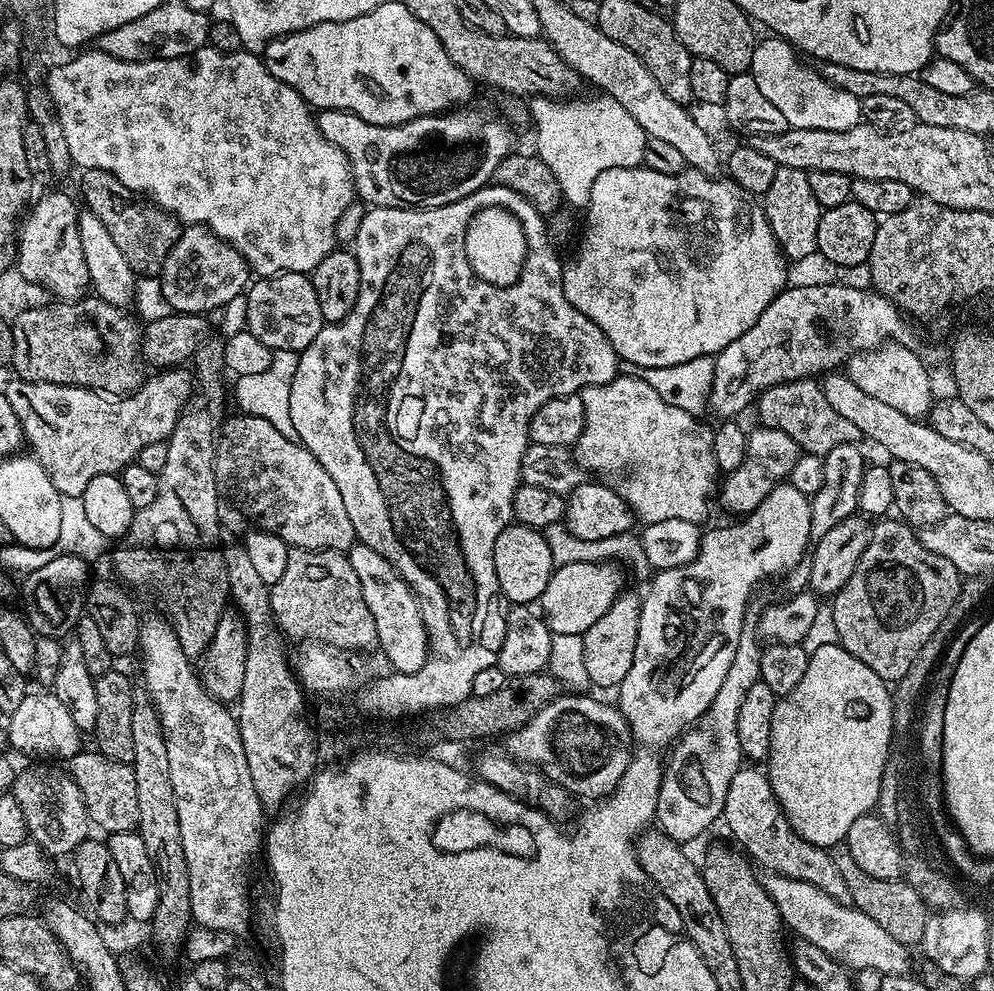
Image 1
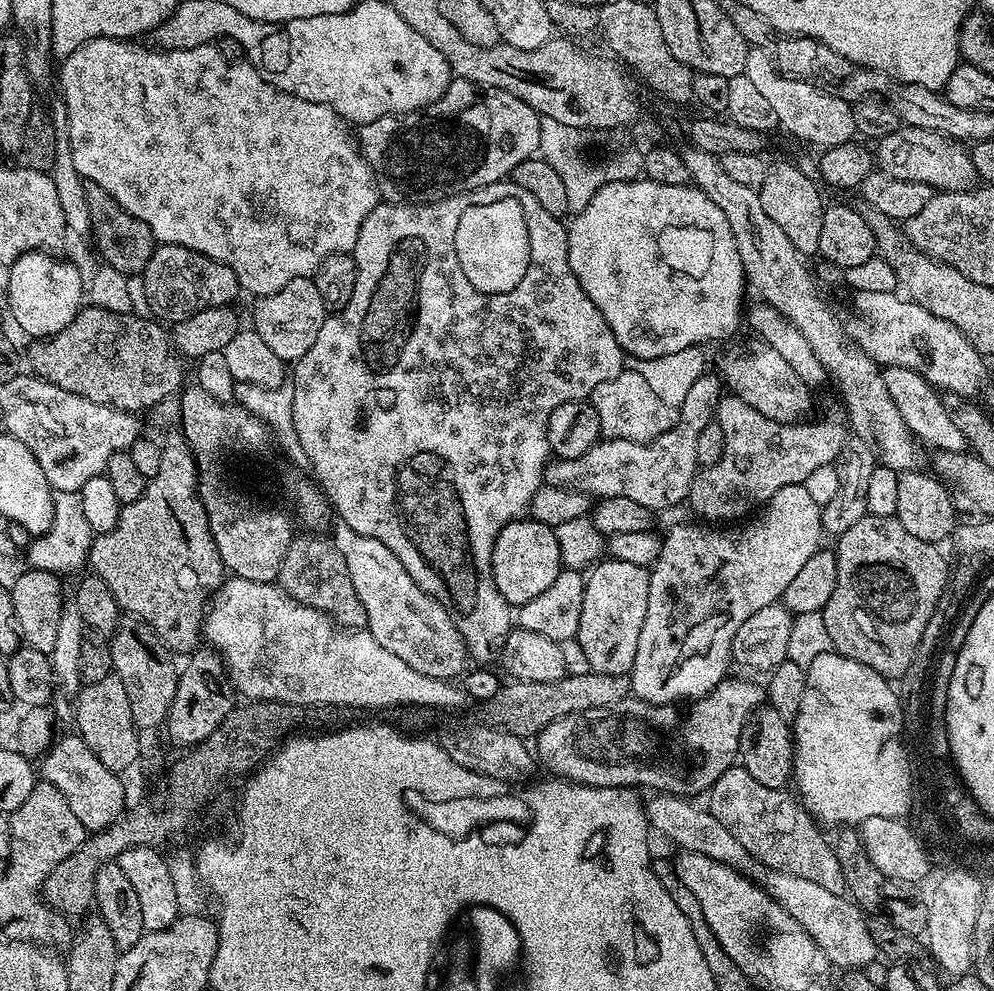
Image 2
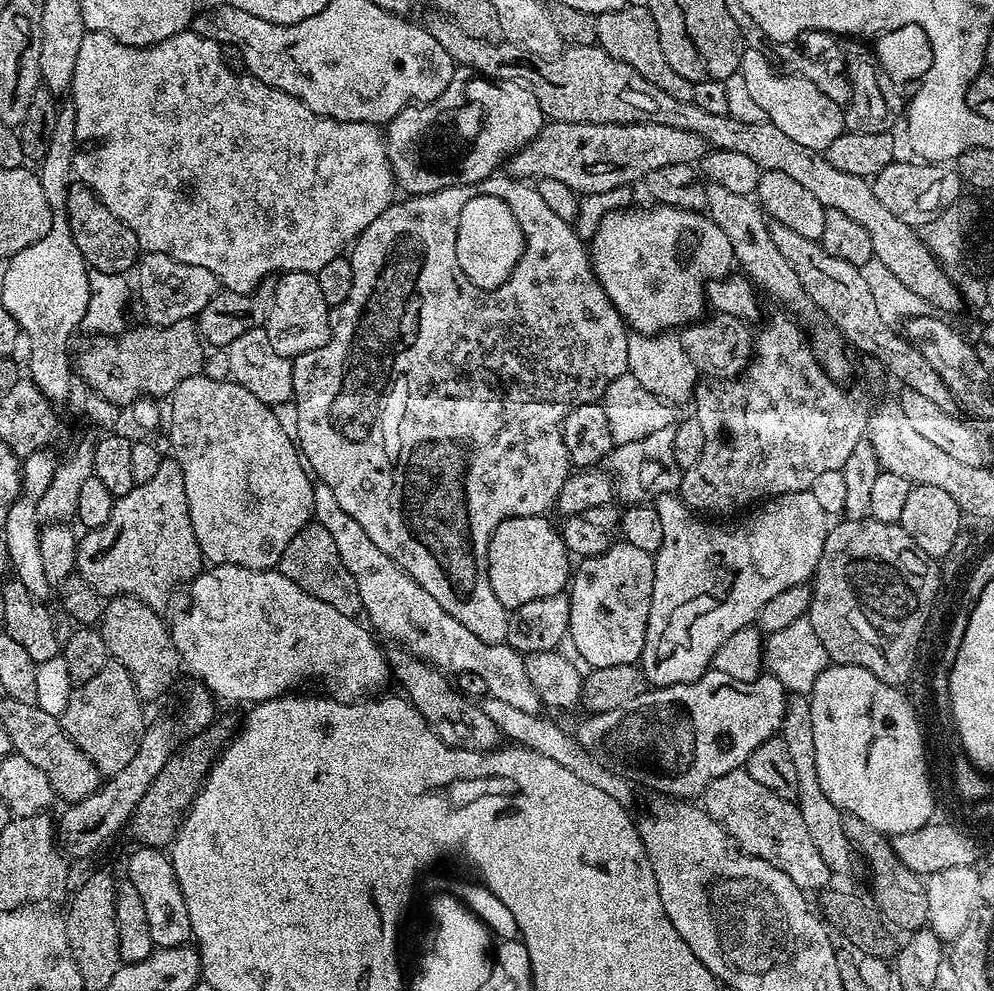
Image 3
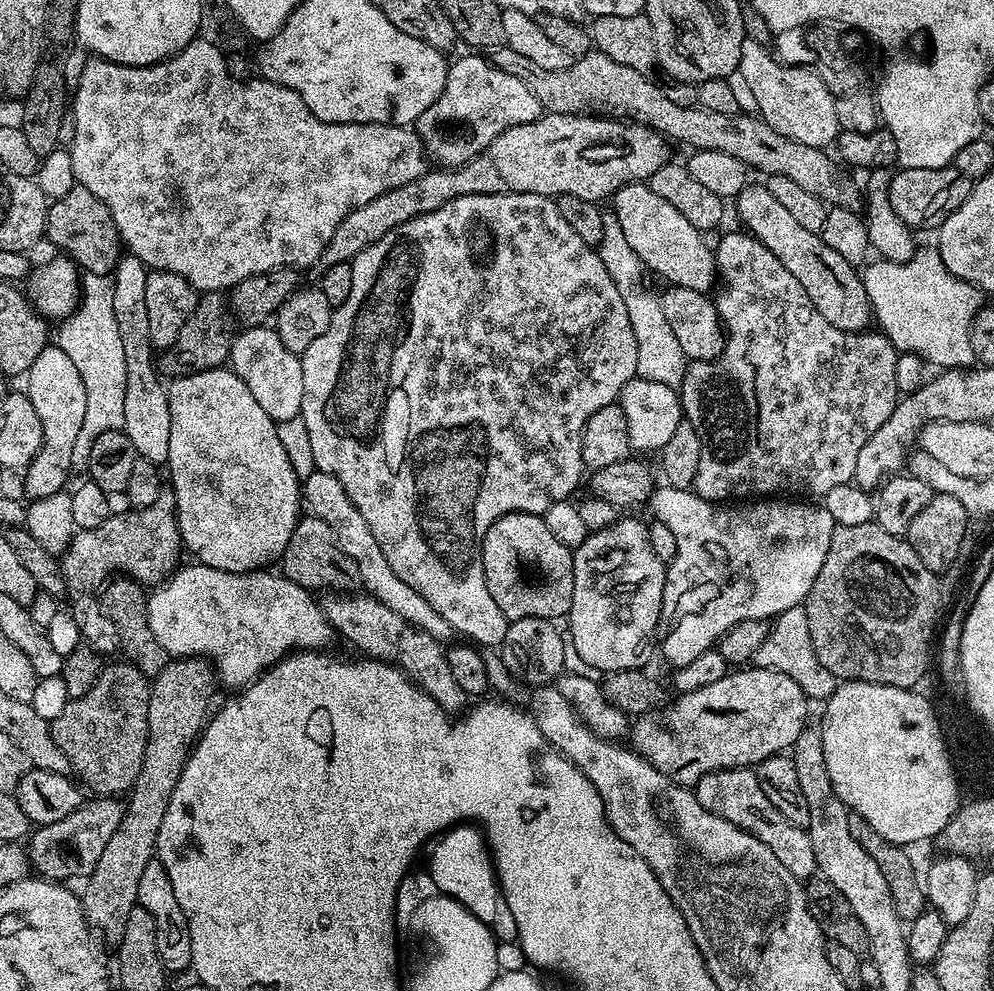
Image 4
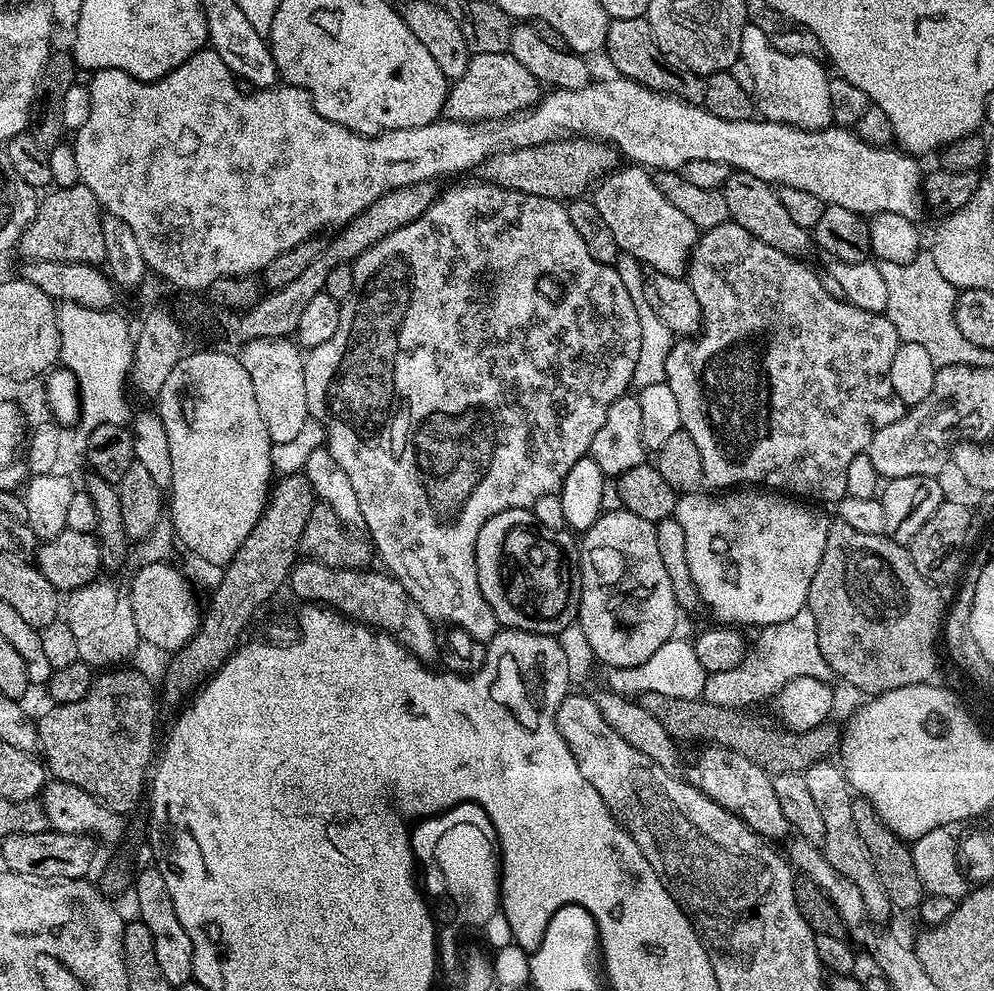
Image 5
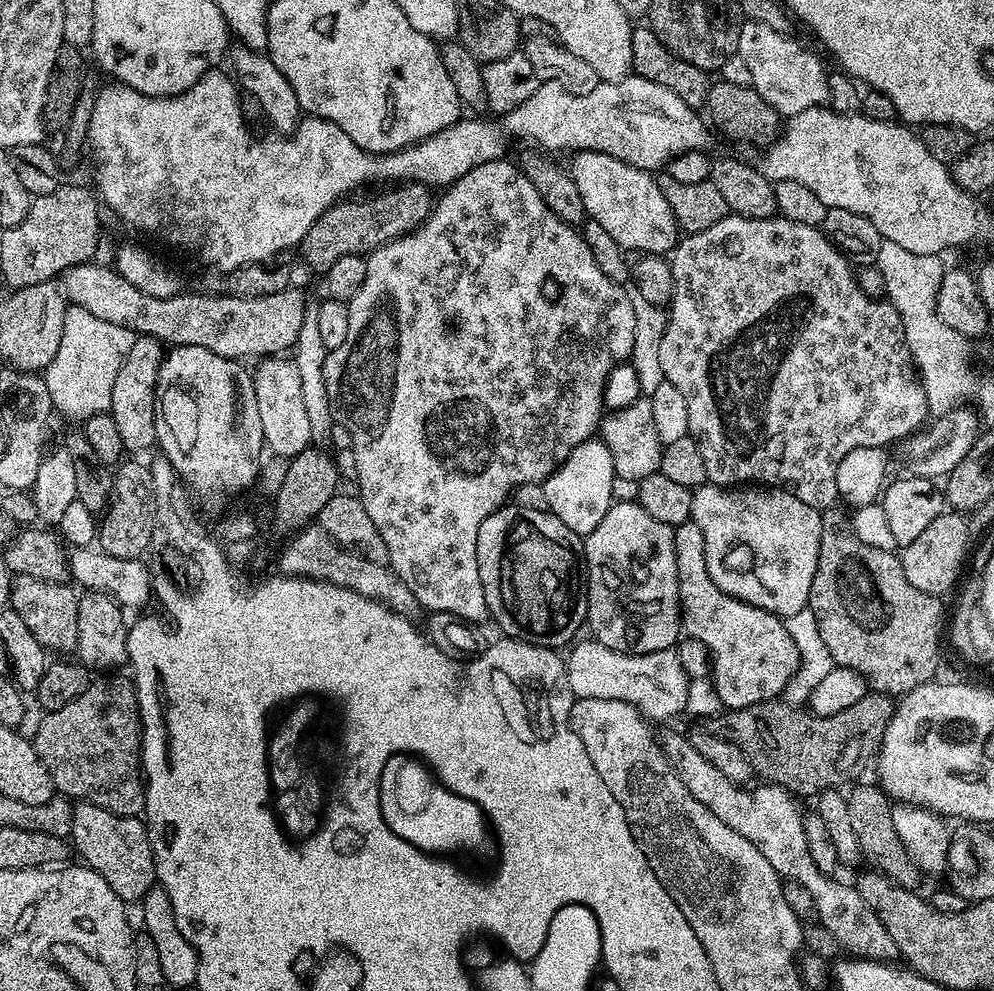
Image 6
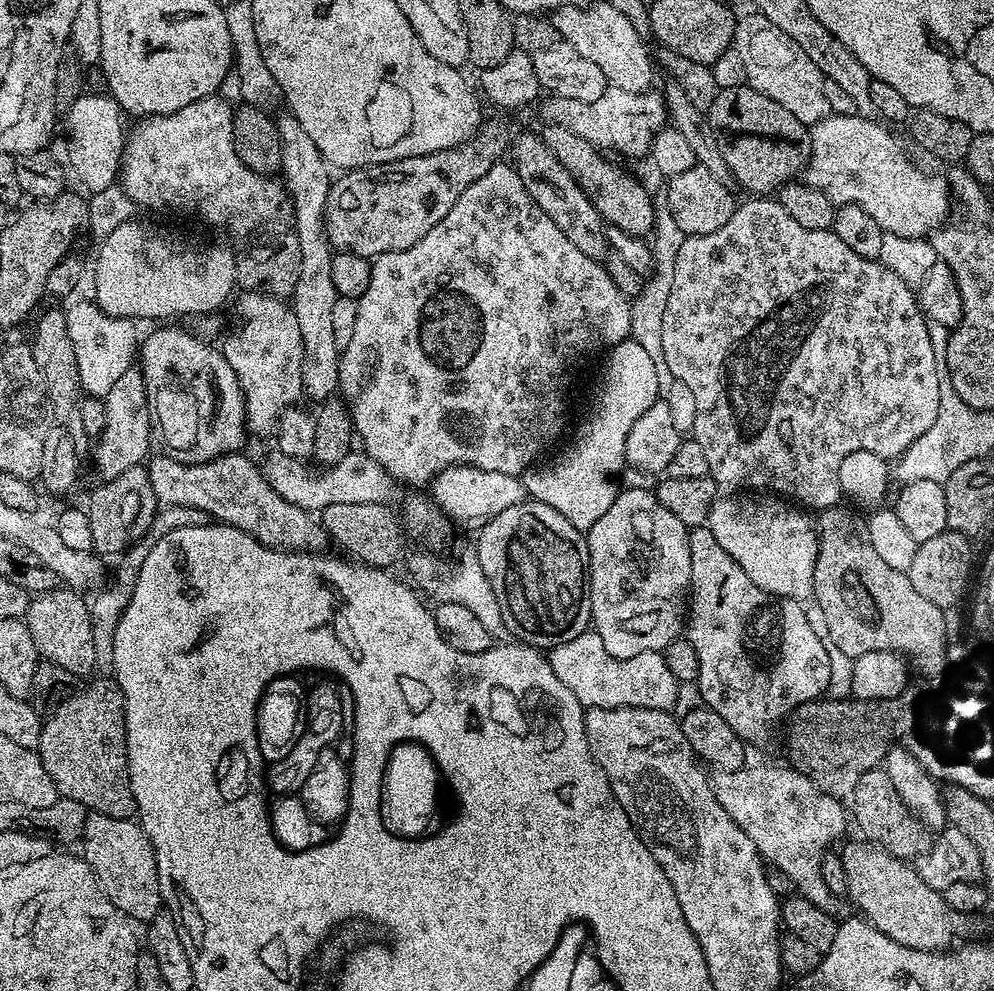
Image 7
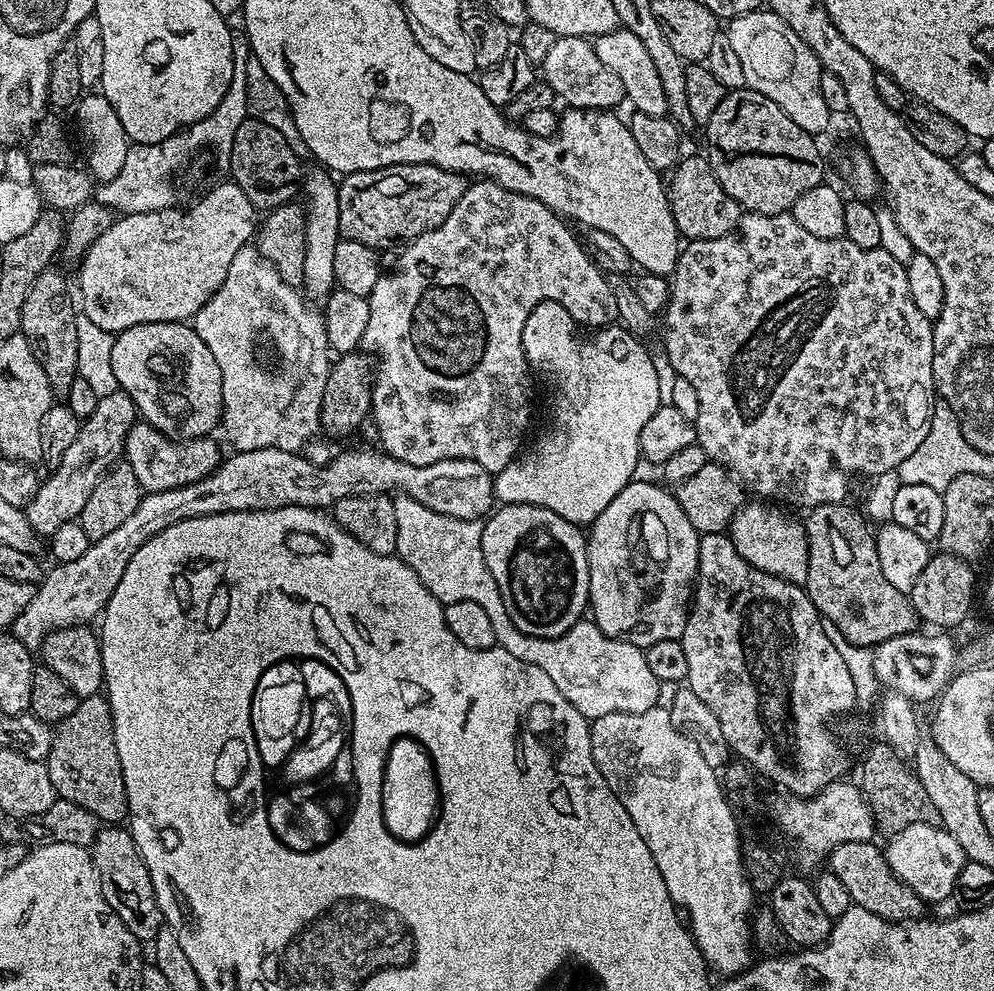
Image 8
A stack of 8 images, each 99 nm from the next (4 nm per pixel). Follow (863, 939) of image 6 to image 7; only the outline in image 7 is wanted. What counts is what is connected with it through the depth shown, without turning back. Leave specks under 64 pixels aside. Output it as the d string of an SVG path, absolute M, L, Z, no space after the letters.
M760 764L757 768L745 766L738 770L716 770L711 773L712 789L716 792L718 806L734 818L734 822L754 842L761 857L771 867L782 870L788 876L793 889L804 896L814 906L833 914L839 913L841 897L833 894L826 886L826 878L822 878L822 858L830 846L844 831L850 828L850 816L845 805L830 794L822 793L812 778L803 776L791 766L775 768L772 764Z

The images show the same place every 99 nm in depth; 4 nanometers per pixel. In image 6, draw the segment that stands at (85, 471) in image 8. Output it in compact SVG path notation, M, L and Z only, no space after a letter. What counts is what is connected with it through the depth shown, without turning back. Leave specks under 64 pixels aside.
M137 335L127 351L126 358L122 361L122 366L119 367L117 378L114 379L113 386L113 400L110 409L110 415L114 418L114 423L118 426L118 434L122 436L122 442L125 449L129 453L140 452L143 448L148 448L157 443L156 438L156 383L158 382L158 370L162 366L164 357L166 355L165 345L161 344L159 340L152 336Z

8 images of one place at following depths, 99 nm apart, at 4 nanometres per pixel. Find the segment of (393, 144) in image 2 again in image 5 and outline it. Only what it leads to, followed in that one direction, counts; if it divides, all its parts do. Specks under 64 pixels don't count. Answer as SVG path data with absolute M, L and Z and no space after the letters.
M511 52L498 54L472 54L466 72L451 81L448 97L444 103L443 115L450 120L467 120L479 122L482 120L507 120L517 112L527 112L535 106L542 95L542 85L539 80L514 58Z

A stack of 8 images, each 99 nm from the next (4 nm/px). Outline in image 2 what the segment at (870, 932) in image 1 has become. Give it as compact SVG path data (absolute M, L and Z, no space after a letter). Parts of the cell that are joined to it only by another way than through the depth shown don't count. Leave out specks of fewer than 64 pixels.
M659 793L651 798L650 802L645 803L645 812L649 825L655 831L660 830L676 842L681 851L702 854L703 857L730 865L751 877L810 934L833 967L840 970L860 970L869 967L868 964L874 958L877 959L876 943L869 932L867 919L855 901L845 895L833 894L821 884L786 874L784 871L776 871L758 862L706 808L696 810L692 805L695 803L671 793Z

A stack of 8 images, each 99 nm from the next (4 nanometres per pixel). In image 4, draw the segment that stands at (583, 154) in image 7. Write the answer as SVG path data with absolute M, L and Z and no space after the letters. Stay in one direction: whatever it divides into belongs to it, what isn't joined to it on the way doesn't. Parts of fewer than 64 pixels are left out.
M636 181L619 188L612 197L612 211L618 218L618 224L622 228L623 237L626 238L627 245L640 258L645 269L648 269L664 278L671 287L677 287L688 290L698 290L699 292L709 293L712 286L715 287L718 278L718 269L715 262L715 253L711 247L706 246L703 233L691 225L681 213L665 202L655 192L650 190L647 183Z

